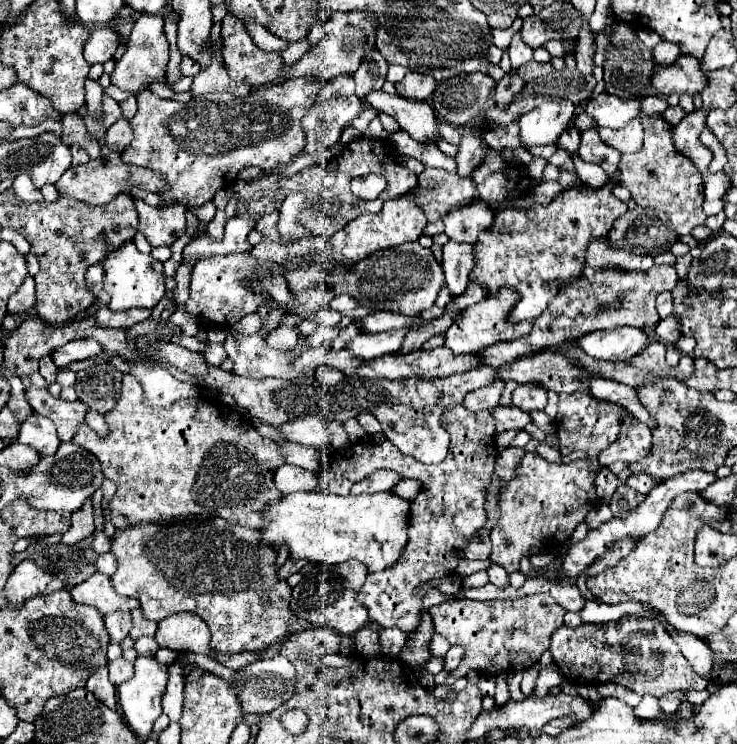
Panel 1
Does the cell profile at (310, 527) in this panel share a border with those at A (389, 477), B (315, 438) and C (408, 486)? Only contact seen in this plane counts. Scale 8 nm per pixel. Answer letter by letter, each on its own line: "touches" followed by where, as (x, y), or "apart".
A: touches (369, 494)
B: apart
C: touches (399, 496)

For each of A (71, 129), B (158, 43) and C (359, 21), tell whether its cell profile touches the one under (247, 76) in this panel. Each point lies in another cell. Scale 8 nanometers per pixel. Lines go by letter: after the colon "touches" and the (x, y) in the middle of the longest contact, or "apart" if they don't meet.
A: apart
B: apart
C: touches (281, 74)

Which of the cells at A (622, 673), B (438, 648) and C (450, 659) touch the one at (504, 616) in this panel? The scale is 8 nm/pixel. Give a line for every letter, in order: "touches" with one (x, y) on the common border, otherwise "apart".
A: touches (552, 635)
B: touches (444, 637)
C: touches (461, 658)

